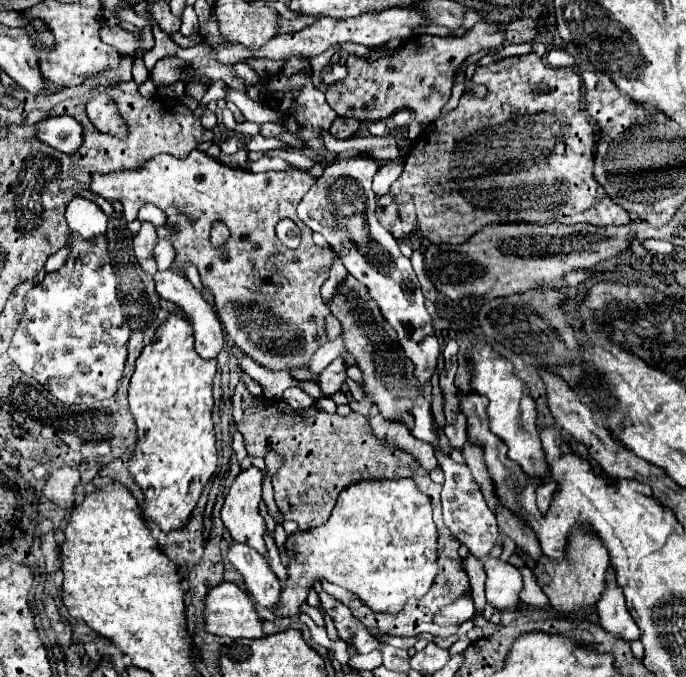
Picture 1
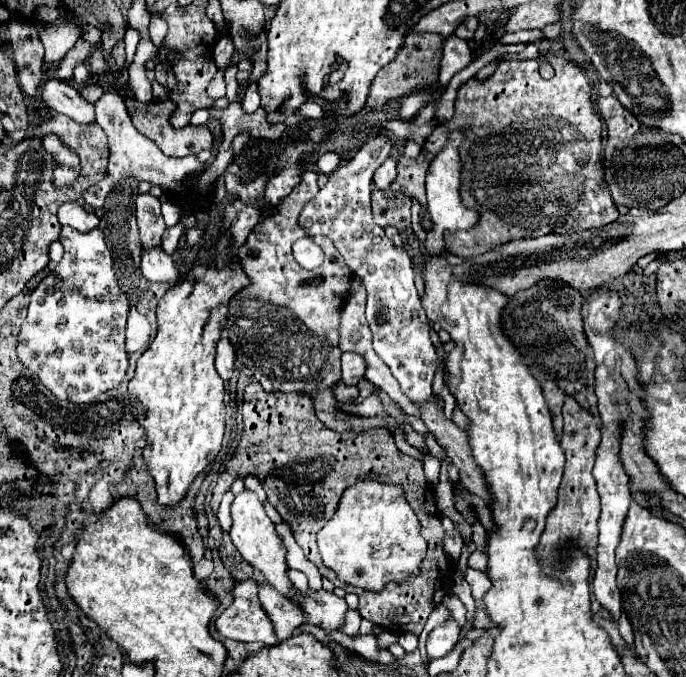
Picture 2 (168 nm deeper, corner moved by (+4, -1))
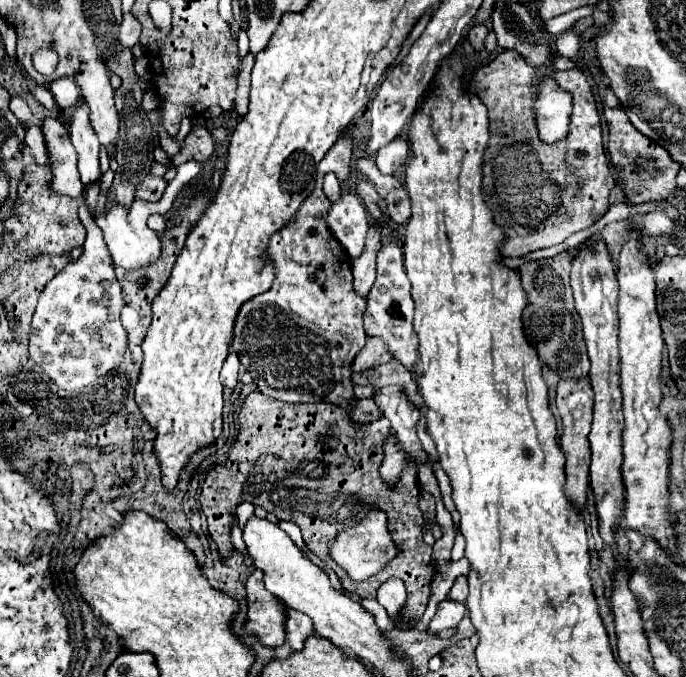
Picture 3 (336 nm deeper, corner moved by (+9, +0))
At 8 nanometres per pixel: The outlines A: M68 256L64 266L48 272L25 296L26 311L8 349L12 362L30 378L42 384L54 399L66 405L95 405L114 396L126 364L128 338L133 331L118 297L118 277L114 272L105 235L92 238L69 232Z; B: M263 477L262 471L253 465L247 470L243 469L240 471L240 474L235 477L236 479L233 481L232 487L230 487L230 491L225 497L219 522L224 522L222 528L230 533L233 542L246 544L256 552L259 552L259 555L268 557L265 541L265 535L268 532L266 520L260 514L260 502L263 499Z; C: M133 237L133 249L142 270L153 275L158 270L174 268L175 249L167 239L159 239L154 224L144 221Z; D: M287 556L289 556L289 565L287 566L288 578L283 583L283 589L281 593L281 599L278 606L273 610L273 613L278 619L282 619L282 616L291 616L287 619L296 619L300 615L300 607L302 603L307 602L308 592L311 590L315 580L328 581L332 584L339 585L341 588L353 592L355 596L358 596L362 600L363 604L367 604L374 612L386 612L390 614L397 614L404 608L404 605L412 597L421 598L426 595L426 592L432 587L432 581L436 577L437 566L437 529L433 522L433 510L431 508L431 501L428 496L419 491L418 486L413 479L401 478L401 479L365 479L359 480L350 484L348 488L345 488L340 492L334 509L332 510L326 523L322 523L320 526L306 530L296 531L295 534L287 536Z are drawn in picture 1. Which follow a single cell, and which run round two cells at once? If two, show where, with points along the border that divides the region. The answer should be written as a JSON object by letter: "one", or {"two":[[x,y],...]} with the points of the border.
{"A":"one","B":"one","C":{"two":[[158,238],[154,247],[155,264],[158,269]]},"D":"one"}

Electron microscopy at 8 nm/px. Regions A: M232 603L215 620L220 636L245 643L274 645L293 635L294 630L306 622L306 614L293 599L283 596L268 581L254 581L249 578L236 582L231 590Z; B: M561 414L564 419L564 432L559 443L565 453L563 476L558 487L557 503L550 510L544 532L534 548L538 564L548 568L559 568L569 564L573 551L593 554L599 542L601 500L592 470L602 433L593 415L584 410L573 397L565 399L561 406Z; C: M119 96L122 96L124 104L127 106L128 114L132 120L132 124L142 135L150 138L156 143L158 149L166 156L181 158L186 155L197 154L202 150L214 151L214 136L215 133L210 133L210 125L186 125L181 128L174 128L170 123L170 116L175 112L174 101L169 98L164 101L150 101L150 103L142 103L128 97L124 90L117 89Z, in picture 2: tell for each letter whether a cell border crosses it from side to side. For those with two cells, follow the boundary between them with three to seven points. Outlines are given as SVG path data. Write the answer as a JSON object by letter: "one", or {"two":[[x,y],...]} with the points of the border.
{"A":{"two":[[257,583],[258,600],[271,623],[278,642]]},"B":"one","C":"one"}

